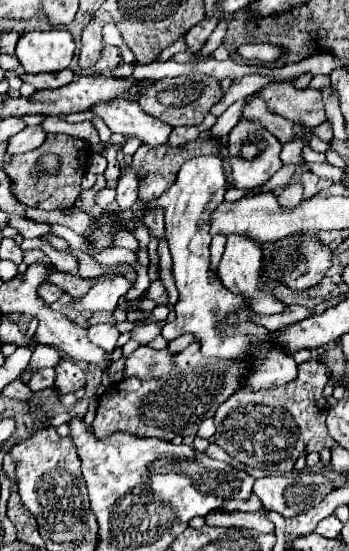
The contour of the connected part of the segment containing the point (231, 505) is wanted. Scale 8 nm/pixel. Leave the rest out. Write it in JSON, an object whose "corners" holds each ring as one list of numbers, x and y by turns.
{"corners":[[256,495,250,497,250,501,228,501,228,503,222,503,220,509,223,511,260,511,262,509,262,503,258,503]]}

